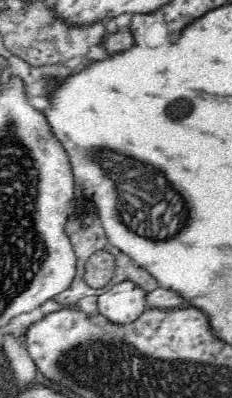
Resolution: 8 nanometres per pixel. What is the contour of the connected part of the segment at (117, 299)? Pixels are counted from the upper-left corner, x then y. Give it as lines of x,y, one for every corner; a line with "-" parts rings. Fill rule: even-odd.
123,281
97,297
97,314
109,319
116,325
124,325
137,320
148,307
145,304
146,292
131,281

